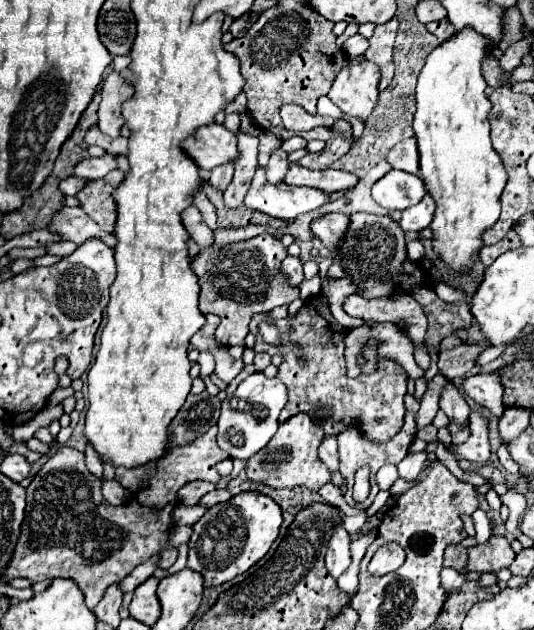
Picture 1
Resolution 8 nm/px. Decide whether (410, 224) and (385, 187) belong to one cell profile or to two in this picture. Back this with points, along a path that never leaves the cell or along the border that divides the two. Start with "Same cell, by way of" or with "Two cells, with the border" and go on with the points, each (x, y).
Two cells, with the border (402, 211), (406, 210), (406, 208), (415, 206), (426, 195), (427, 188), (424, 184), (424, 179), (421, 177), (421, 175)

